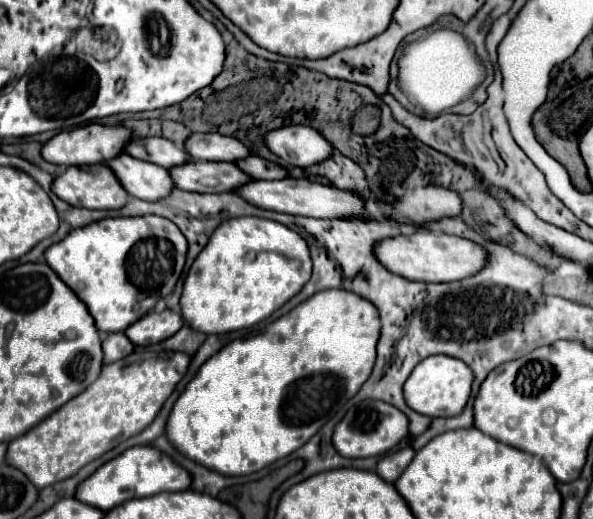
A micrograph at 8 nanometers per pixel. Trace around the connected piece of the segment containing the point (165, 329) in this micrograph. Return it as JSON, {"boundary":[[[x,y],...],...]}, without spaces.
{"boundary":[[[165,309],[161,313],[151,311],[143,315],[143,319],[135,321],[125,335],[131,339],[135,345],[153,345],[159,341],[165,341],[167,337],[175,335],[183,327],[183,319],[179,313]]]}

